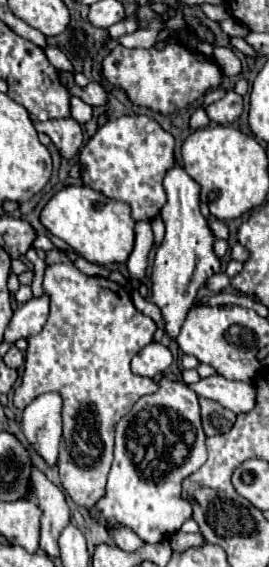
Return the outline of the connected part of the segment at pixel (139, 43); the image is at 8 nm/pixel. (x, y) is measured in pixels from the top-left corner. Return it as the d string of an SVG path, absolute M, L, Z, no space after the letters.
M155 19L147 28L138 30L133 34L121 36L116 42L122 44L126 48L151 48L163 27L165 29L165 24Z

